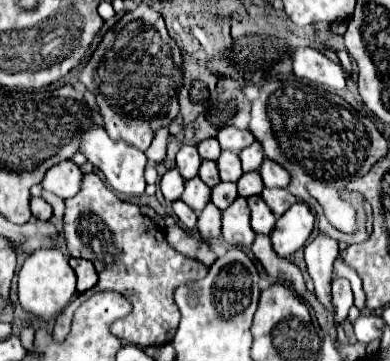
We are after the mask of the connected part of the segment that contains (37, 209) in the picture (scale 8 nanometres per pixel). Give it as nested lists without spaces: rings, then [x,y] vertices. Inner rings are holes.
[[[33,197],[31,199],[31,213],[41,219],[41,221],[47,221],[53,213],[51,213],[51,205],[47,201],[43,201],[41,197]]]

